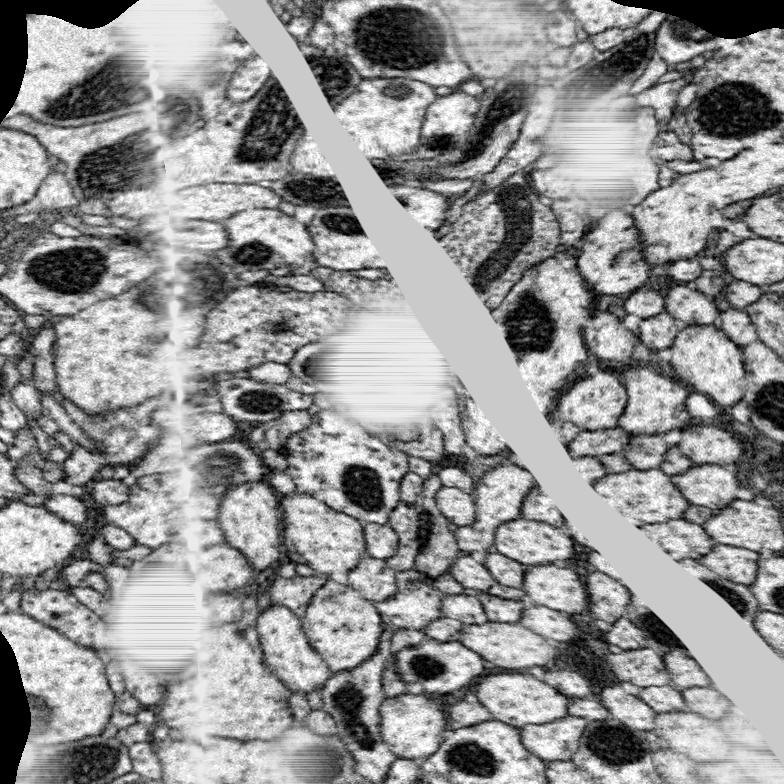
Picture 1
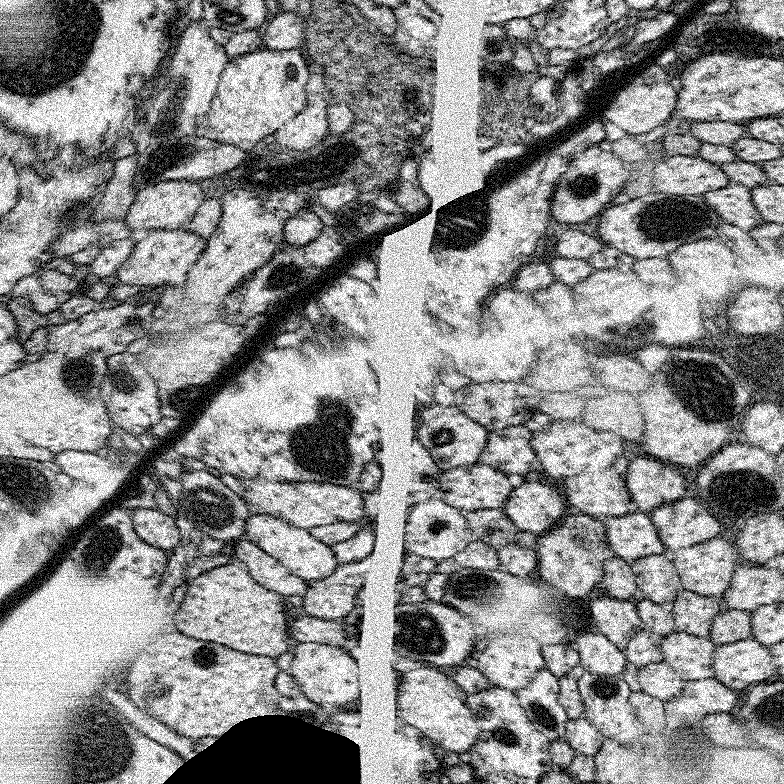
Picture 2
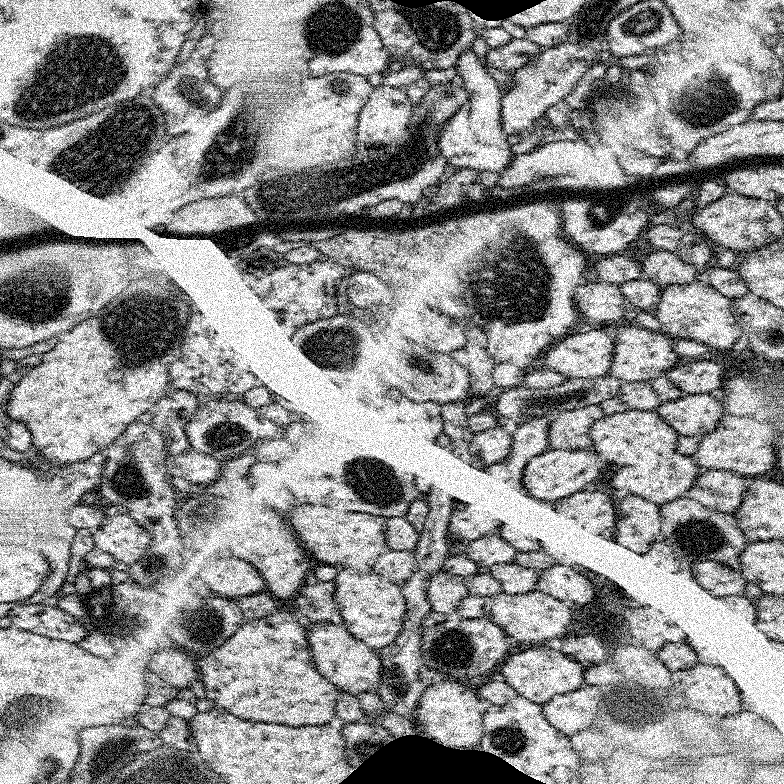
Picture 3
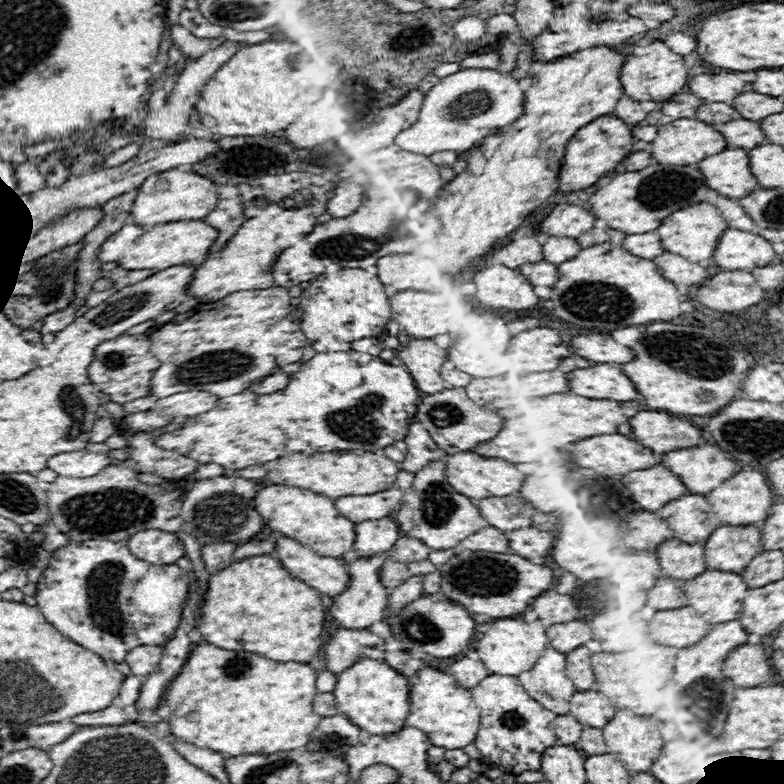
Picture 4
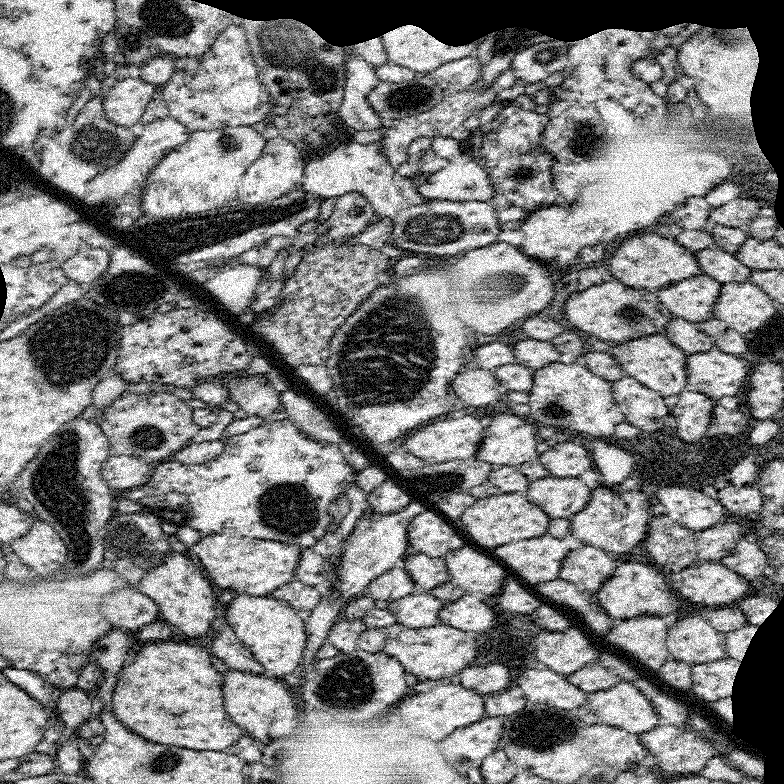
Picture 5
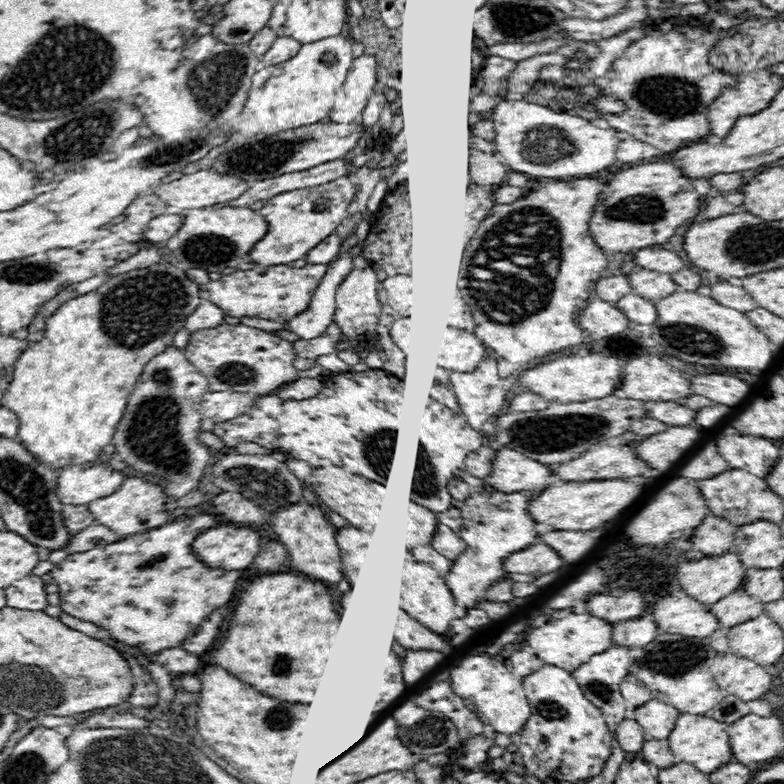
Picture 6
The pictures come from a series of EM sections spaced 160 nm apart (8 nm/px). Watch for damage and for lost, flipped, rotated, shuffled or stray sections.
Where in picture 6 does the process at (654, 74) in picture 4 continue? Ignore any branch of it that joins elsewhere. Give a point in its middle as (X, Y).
(762, 39)

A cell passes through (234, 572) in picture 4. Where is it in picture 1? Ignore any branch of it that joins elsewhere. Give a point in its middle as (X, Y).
(220, 686)

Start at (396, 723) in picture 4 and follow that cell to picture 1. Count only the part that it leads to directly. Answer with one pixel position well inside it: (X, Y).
(282, 637)

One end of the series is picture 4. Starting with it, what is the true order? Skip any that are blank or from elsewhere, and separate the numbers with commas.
4, 2, 6, 5, 3, 1

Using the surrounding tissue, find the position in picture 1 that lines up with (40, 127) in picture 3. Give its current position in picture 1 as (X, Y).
(70, 129)

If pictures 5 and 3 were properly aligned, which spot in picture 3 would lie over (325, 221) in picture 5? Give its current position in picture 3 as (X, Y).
(437, 182)

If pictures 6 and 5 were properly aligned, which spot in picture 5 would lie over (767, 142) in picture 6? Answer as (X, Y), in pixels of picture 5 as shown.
(618, 214)

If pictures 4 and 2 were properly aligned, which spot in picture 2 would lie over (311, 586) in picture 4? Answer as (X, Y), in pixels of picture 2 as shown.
(280, 594)

